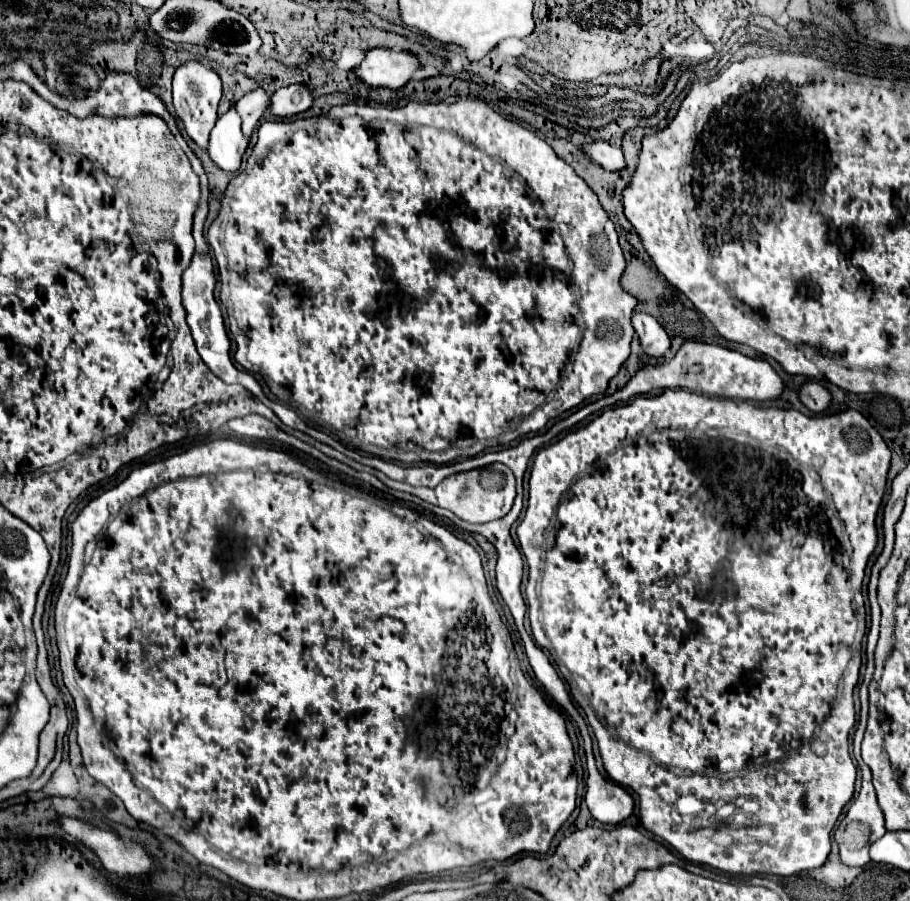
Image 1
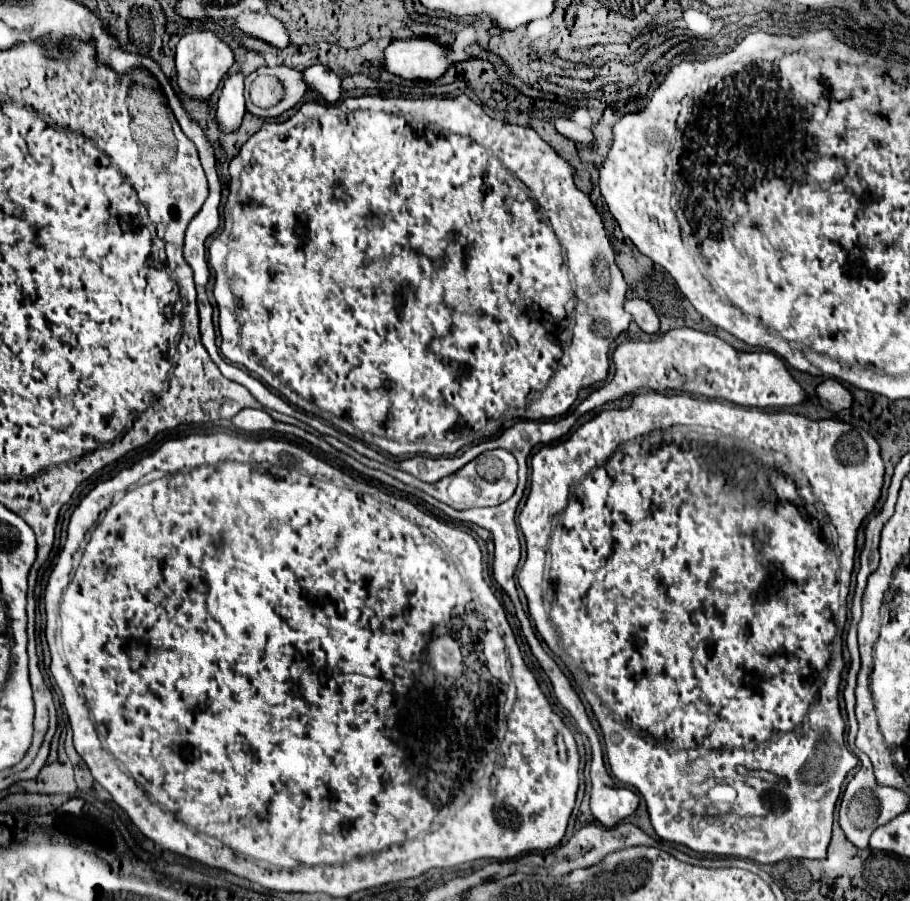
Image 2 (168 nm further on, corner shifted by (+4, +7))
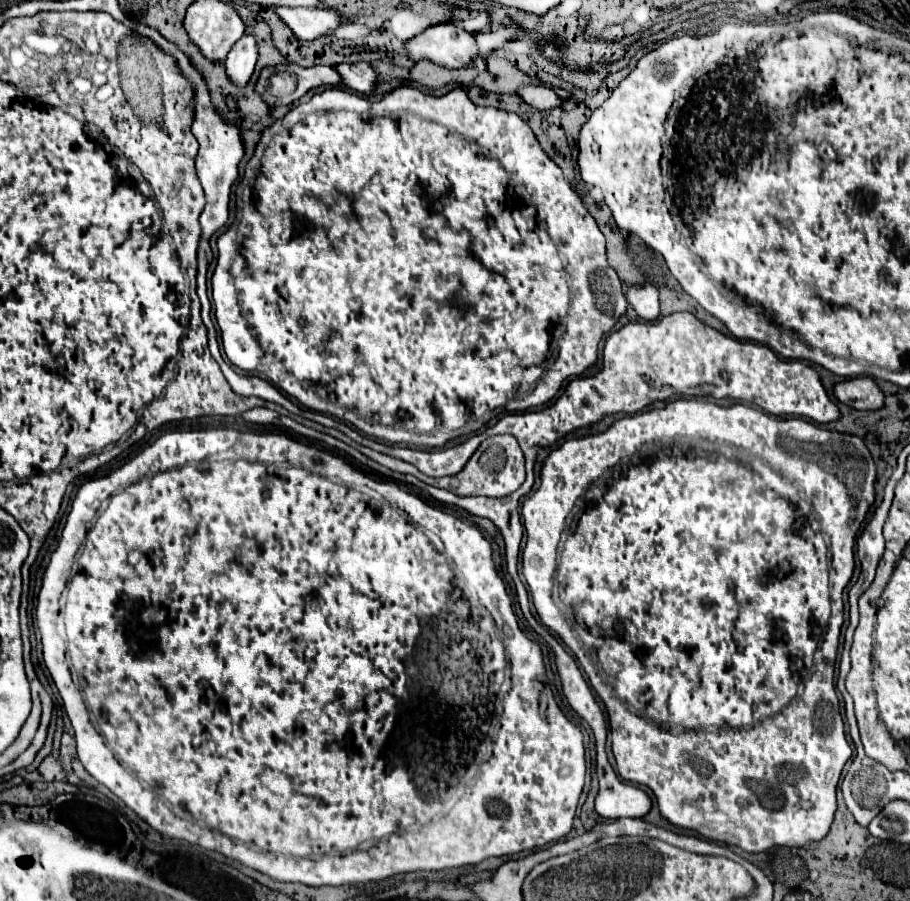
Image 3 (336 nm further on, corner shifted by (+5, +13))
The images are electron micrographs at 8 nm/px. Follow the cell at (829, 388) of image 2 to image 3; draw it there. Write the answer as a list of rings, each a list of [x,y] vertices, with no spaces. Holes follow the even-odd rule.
[[[850,378],[838,382],[834,384],[834,396],[838,402],[856,410],[876,410],[884,404],[884,394],[872,378]]]

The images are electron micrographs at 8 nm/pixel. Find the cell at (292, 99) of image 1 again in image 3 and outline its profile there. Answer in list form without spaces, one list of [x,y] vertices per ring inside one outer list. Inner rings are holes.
[[[356,62],[356,64],[338,64],[334,70],[340,74],[344,88],[354,90],[358,94],[372,94],[372,88],[376,86],[376,72],[370,68],[368,62]]]

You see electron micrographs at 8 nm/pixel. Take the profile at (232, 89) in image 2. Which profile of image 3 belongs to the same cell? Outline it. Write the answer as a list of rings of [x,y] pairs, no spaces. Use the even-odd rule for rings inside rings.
[[[242,36],[226,58],[226,74],[236,88],[244,88],[250,82],[256,58],[256,40],[252,36]]]

